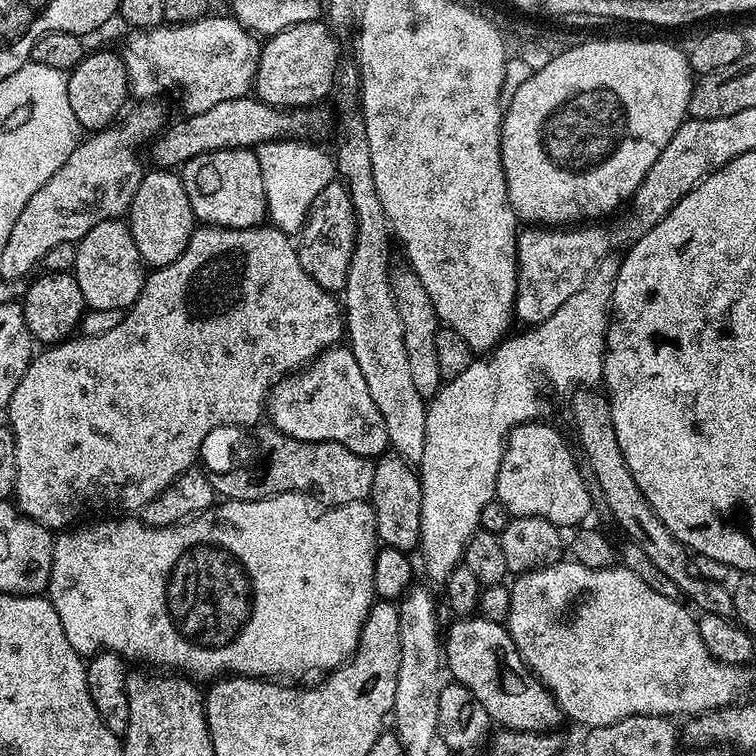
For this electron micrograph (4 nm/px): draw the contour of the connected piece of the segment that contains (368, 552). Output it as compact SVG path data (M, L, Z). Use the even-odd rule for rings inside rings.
M283 492L261 500L224 500L207 512L161 528L152 528L139 518L112 519L116 518L88 522L85 528L76 526L61 531L52 546L52 577L48 580L46 592L54 610L58 610L58 618L62 622L62 630L66 630L66 638L70 638L70 646L74 646L81 657L88 658L102 651L116 652L125 661L145 660L148 663L145 665L175 670L197 681L220 678L225 674L288 678L284 676L300 676L303 672L327 674L340 667L360 644L362 626L374 603L374 558L378 547L376 519L368 500L321 506L307 492Z

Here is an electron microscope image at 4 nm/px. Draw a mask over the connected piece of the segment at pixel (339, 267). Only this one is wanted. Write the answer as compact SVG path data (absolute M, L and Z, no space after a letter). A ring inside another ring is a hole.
M333 182L310 202L306 222L298 233L300 265L318 286L333 294L343 293L346 274L350 270L350 254L356 241L356 215L350 202L348 189L343 183Z

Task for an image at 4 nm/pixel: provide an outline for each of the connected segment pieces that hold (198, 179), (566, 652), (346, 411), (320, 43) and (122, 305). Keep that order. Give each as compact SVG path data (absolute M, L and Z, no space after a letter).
M227 148L226 150L214 150L206 154L198 154L198 158L190 158L182 169L182 179L186 186L186 198L190 198L192 213L195 214L197 221L201 225L214 228L255 228L265 223L268 214L268 203L266 202L266 190L262 186L262 166L258 166L258 158L255 151L251 148Z
M559 562L546 565L545 568L536 568L532 571L521 572L511 581L508 590L508 619L506 627L508 636L514 642L520 657L528 665L529 672L551 692L561 713L580 724L588 724L589 729L601 728L607 724L618 722L627 716L666 716L676 718L679 712L687 714L703 714L713 710L719 710L735 705L736 695L748 684L748 668L739 664L723 664L716 660L706 650L702 638L698 634L696 616L688 613L681 605L681 601L664 598L650 590L638 574L632 573L630 569L623 566L613 566L594 570L575 562Z
M347 346L328 348L307 368L276 381L268 393L266 416L272 419L269 420L271 427L290 438L306 442L333 440L346 446L346 450L354 450L354 454L369 458L379 458L390 448L386 422L382 422L374 398L370 398L358 358L354 358Z
M314 19L267 37L258 58L254 85L256 99L271 108L311 108L319 105L320 99L331 93L336 69L341 63L340 44L331 34L327 23Z
M120 218L98 222L98 226L76 244L76 252L74 275L85 305L89 309L104 310L107 314L131 308L144 285L146 265L138 254L138 246L134 246L127 223Z

